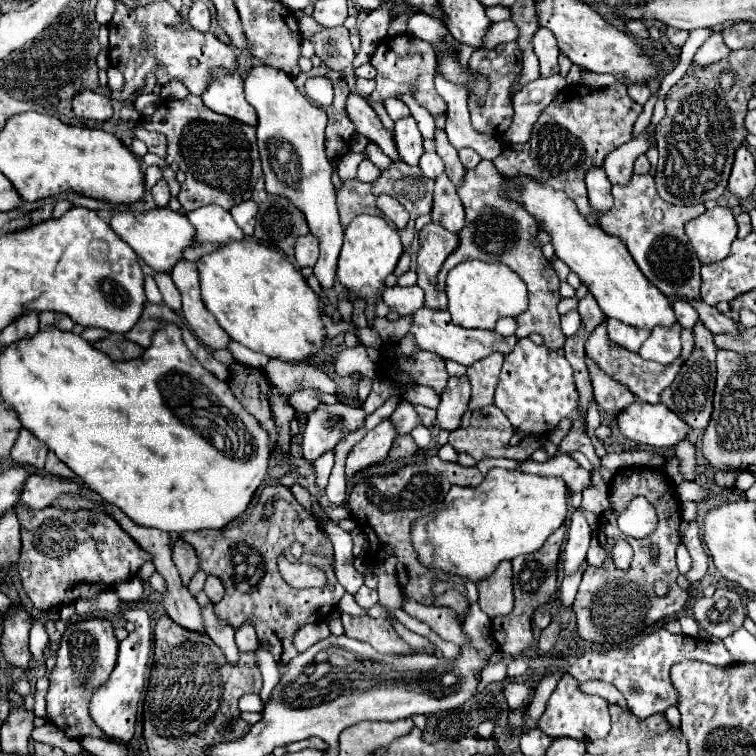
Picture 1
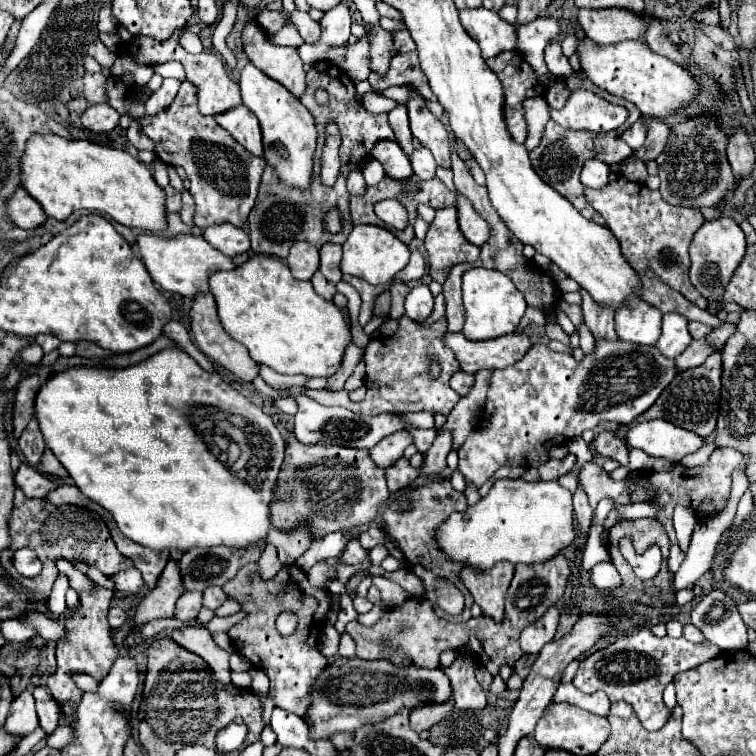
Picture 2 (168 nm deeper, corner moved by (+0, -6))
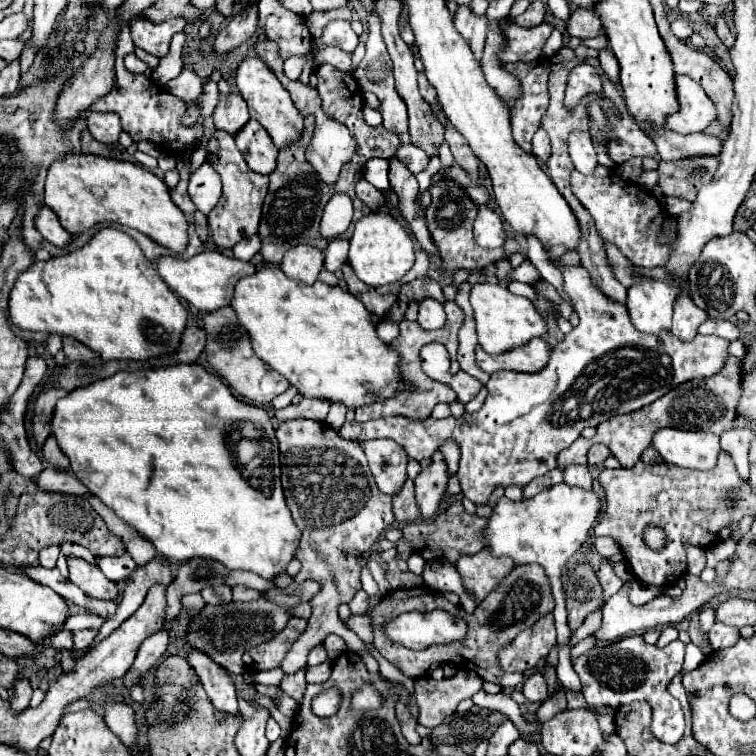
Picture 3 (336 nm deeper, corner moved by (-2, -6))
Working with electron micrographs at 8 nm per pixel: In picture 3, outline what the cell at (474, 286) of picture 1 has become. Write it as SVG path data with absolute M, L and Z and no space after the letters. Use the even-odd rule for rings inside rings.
M474 284L470 290L470 304L474 308L478 344L488 354L504 354L508 350L524 346L532 338L544 336L548 332L546 320L536 310L536 306L528 298L512 294L502 284Z

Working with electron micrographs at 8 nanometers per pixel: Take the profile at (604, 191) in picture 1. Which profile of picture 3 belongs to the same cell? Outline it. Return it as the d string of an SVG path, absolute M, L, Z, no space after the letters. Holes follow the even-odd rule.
M572 132L568 136L568 154L576 170L580 170L582 174L594 172L598 160L596 160L596 152L588 132Z

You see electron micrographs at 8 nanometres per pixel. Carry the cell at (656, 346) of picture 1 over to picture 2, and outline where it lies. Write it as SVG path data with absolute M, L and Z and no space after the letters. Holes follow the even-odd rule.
M672 312L664 314L662 316L662 334L656 342L656 348L660 350L660 354L674 360L688 348L690 342L692 338L688 334L688 320L682 318L680 314L672 314Z

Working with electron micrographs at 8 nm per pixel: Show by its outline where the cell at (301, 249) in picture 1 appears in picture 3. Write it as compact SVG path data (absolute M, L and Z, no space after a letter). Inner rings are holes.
M306 244L296 246L284 254L280 268L292 280L314 284L318 280L318 272L324 268L324 252Z

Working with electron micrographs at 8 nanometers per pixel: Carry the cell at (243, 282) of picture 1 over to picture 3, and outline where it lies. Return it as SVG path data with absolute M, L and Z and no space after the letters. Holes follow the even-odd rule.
M270 266L238 280L232 308L248 330L256 354L288 378L304 398L322 398L356 410L376 398L386 400L412 388L404 384L396 368L400 354L378 338L372 314L340 286L328 286L320 280L306 286Z

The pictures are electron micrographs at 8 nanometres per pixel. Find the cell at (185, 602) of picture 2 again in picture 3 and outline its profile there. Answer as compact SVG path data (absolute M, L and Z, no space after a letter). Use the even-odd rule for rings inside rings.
M160 630L160 632L152 634L152 636L148 636L142 642L142 646L138 650L138 656L136 656L136 660L132 664L132 670L126 672L126 676L124 676L124 688L126 690L136 686L140 682L140 678L160 662L160 658L166 652L166 646L168 646L168 632L170 630L166 630L166 632Z

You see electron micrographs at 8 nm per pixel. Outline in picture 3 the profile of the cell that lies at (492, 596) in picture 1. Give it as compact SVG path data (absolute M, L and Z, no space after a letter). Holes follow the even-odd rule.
M486 548L470 558L458 558L456 562L464 588L478 600L484 600L498 586L498 582L510 574L512 566L514 562L510 562L510 558L494 558Z

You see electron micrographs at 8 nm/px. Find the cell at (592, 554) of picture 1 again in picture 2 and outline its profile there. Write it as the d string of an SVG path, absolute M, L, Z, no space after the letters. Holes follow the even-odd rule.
M600 562L590 570L590 582L596 588L616 588L622 580L612 562Z

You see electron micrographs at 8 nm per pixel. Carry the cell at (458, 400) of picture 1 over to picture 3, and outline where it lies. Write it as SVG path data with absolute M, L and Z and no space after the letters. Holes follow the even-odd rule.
M436 452L432 458L432 464L424 468L418 478L414 480L416 484L416 504L420 508L420 514L424 520L432 520L438 512L440 500L446 492L448 484L448 474L446 474L446 462L442 460L442 454Z

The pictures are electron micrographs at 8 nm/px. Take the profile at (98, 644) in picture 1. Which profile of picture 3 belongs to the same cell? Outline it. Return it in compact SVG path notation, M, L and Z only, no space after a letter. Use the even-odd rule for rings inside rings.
M68 556L68 572L70 582L74 582L80 590L84 590L88 596L98 600L114 600L118 596L118 588L114 582L110 582L102 570L82 558Z

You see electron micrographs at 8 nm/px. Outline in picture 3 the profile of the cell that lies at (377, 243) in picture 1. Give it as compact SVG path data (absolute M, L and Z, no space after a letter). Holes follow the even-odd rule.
M374 214L360 218L354 224L354 234L350 238L350 266L356 276L368 286L384 286L398 282L414 266L414 244L410 234L392 214Z

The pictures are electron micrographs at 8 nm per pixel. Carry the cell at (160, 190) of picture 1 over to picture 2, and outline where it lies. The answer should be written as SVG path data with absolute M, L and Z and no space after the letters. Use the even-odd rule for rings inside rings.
M166 186L164 194L166 194L166 212L178 212L180 210L180 192L174 190L172 186Z

